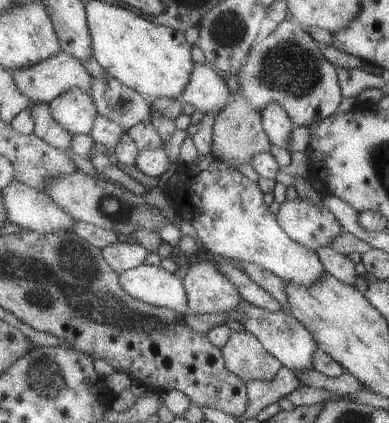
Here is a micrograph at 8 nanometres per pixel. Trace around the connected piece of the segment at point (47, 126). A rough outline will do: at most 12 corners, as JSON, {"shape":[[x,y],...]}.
{"shape":[[51,105],[30,107],[33,133],[58,149],[72,150],[72,135],[52,115]]}

